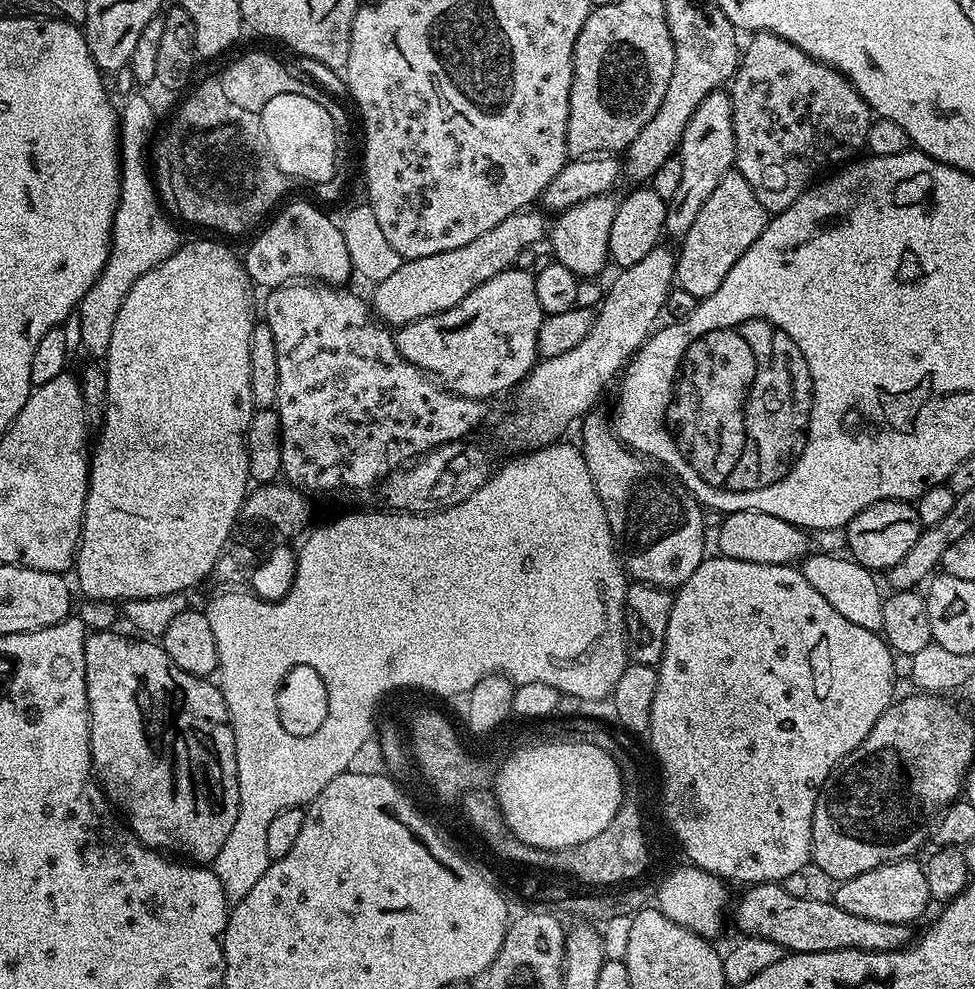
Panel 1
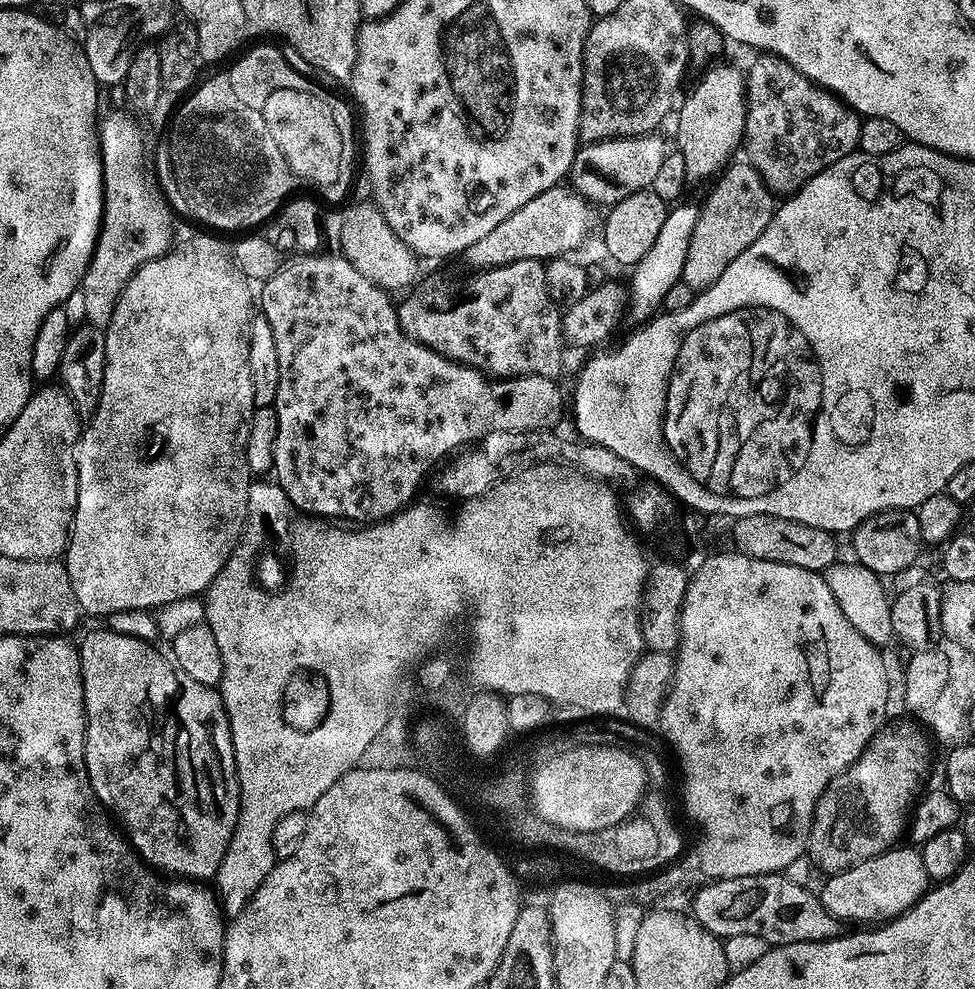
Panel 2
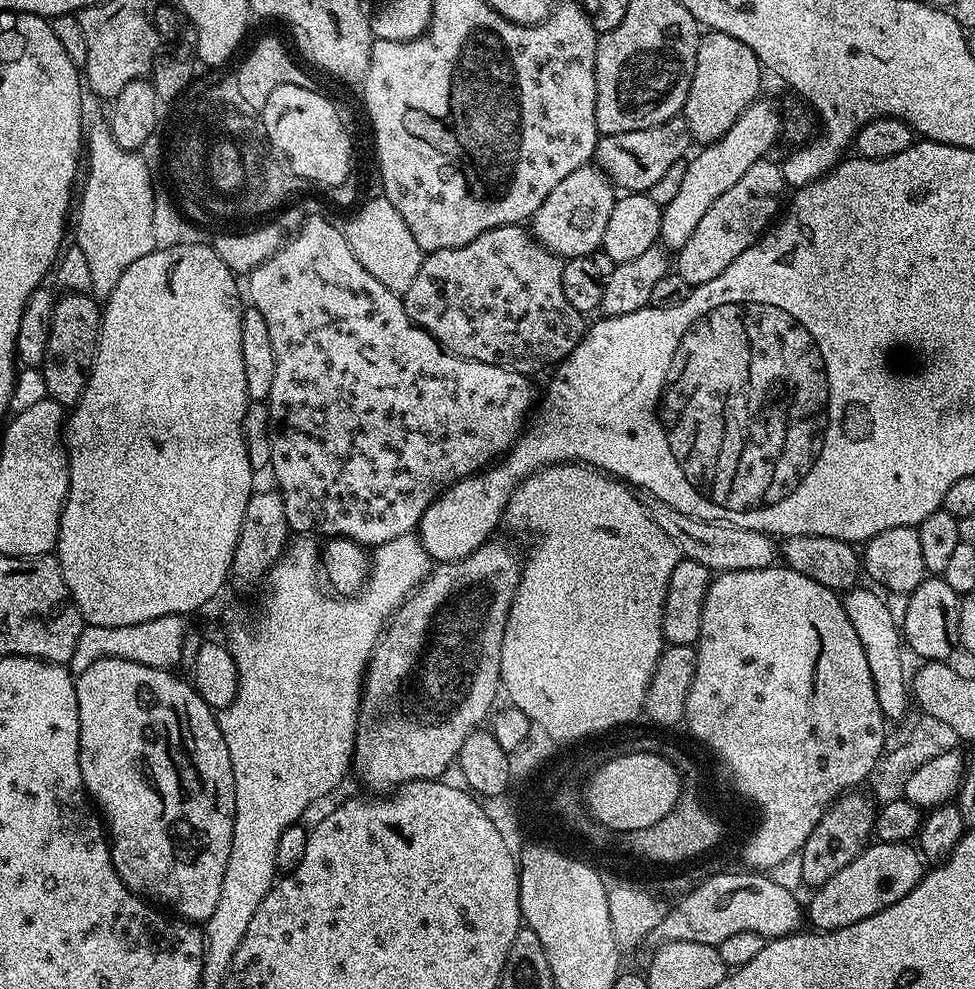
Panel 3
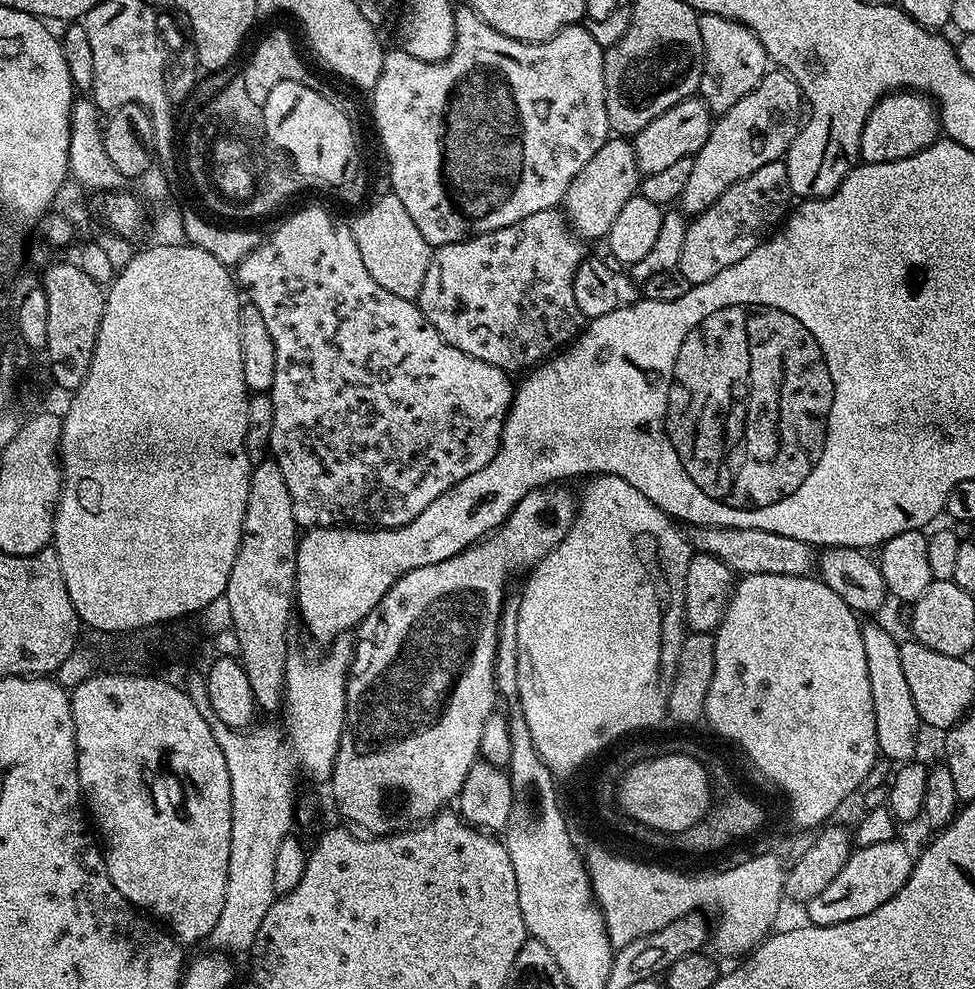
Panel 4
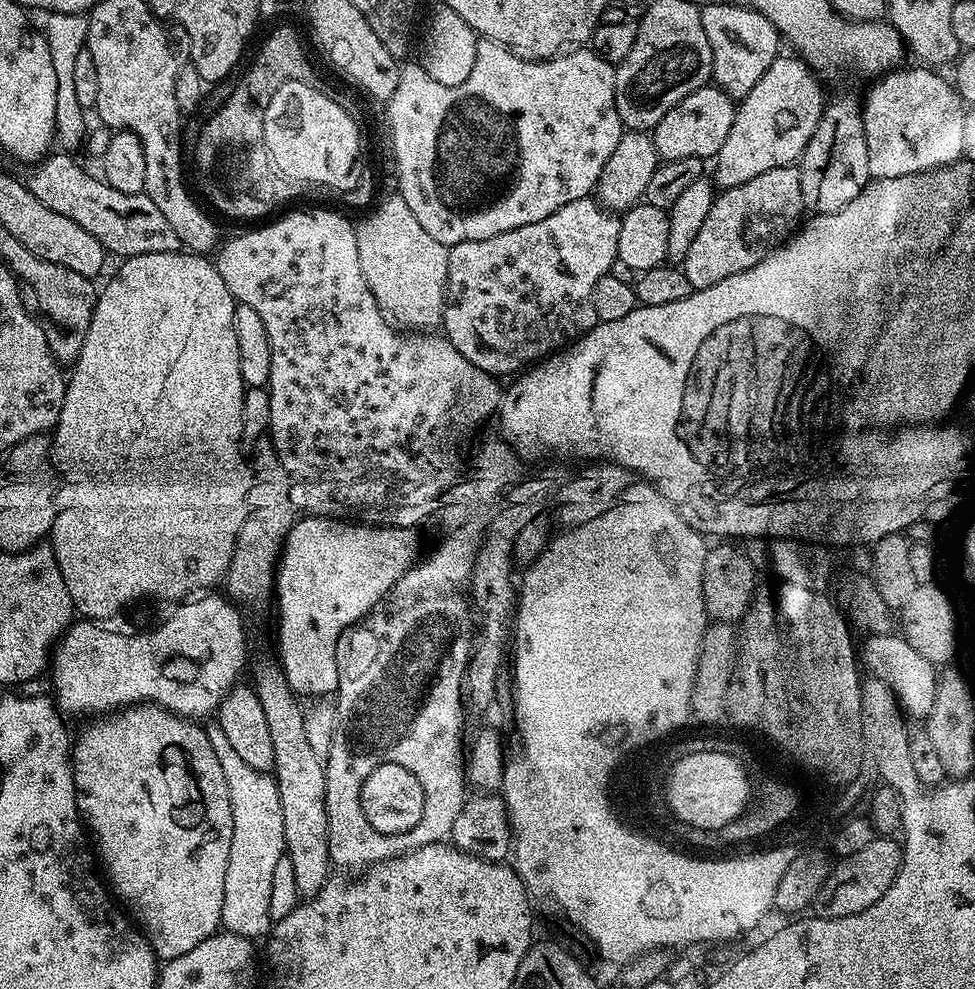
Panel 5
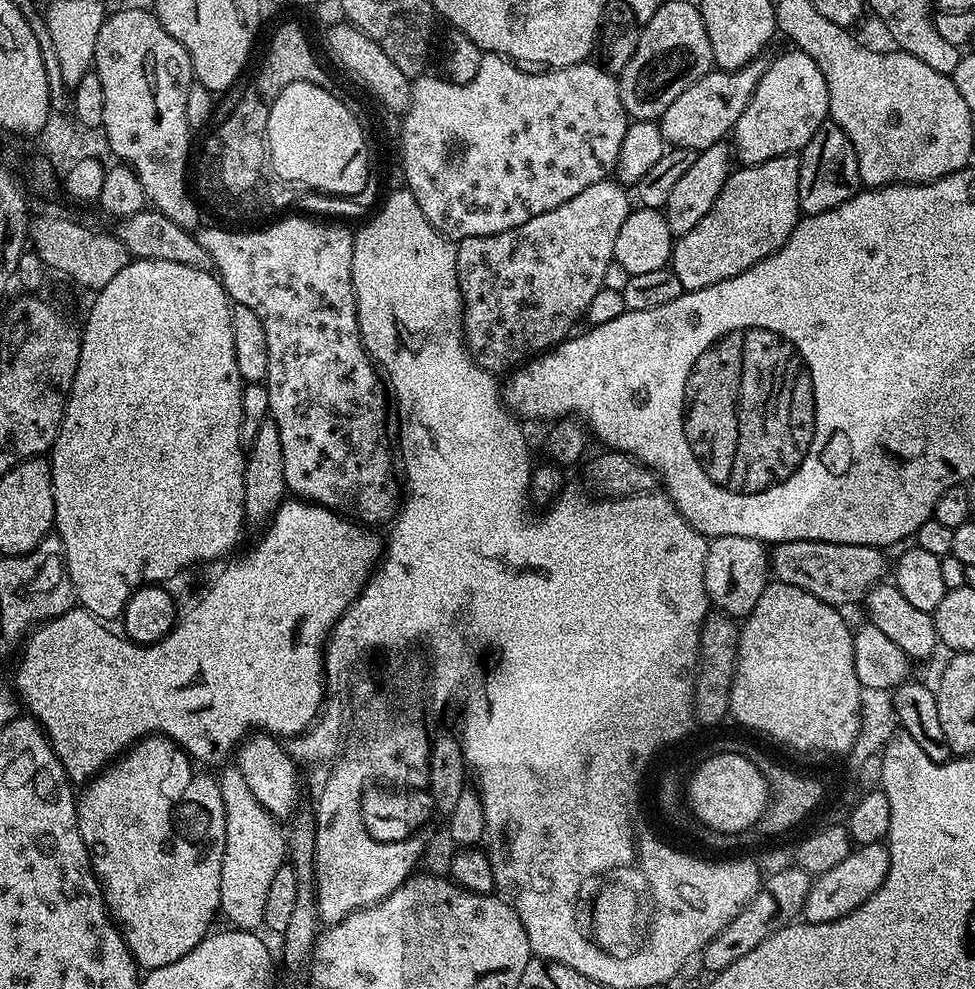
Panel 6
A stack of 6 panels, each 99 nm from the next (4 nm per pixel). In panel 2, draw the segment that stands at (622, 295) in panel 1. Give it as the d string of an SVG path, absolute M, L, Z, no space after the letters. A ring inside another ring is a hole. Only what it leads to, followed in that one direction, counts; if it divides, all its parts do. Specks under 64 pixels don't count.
M680 202L669 207L666 222L662 222L658 239L631 269L634 282L632 281L630 288L634 293L634 308L640 312L655 313L660 308L662 298L666 298L666 290L670 290L670 286L674 286L674 282L678 282L684 275L686 253L690 250L690 234L694 234L694 222L698 222L700 213L695 203L693 205L684 203Z

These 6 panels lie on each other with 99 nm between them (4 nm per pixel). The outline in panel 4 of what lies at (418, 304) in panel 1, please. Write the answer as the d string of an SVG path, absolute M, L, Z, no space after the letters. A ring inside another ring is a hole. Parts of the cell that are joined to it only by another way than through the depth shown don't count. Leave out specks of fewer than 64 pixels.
M628 138L608 139L602 146L602 150L598 150L598 154L594 154L594 158L590 158L590 162L582 166L582 170L578 170L574 182L570 182L564 195L562 211L572 231L584 242L596 240L599 236L600 239L607 237L614 218L618 218L618 210L622 210L622 206L626 206L626 202L630 202L630 198L637 195L641 179L642 173L636 164L636 149L633 141Z

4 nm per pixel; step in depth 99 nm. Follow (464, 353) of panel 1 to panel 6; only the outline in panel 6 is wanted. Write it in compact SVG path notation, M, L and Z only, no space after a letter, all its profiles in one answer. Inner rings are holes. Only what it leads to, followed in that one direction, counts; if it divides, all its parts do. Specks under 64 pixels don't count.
M612 178L599 180L586 186L586 190L582 190L582 194L574 194L574 198L570 198L570 202L562 202L562 206L554 206L554 210L550 210L546 214L538 214L538 218L530 218L530 222L522 222L522 226L514 226L510 230L502 230L498 234L489 236L468 236L456 244L456 273L460 283L460 293L464 299L464 342L478 366L482 366L487 372L493 374L501 374L500 372L504 371L507 373L509 370L515 369L521 362L527 362L532 357L547 352L549 348L555 348L575 329L572 327L587 313L594 294L598 294L598 290L604 287L606 266L614 263L612 255L614 254L614 242L618 238L618 230L622 230L622 222L626 222L633 207L629 189L625 185Z

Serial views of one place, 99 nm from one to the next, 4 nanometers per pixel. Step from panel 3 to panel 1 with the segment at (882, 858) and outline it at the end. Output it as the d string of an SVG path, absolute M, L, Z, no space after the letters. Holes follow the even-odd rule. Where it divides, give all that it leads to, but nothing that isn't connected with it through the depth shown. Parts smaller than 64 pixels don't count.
M912 858L893 860L892 863L883 864L882 866L878 866L874 870L866 870L866 874L858 874L857 876L855 876L854 878L850 878L849 880L839 881L839 883L835 885L835 904L837 904L842 910L850 910L850 914L859 914L861 918L874 918L874 922L894 922L895 924L912 924L913 922L916 922L916 919L918 919L919 916L927 910L928 904L930 905L930 886L926 886L926 874L924 873L923 867L921 867L919 863L916 865L914 861L915 859Z

